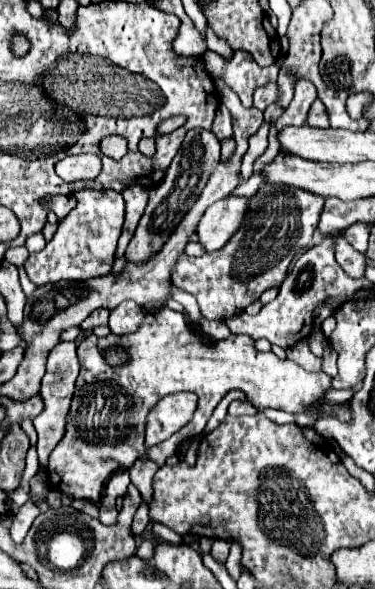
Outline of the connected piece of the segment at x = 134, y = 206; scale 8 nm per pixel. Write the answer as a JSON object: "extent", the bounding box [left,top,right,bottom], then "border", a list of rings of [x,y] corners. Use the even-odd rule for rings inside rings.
{"extent":[118,185,148,257],"border":[[[130,185],[124,189],[124,201],[126,201],[126,231],[122,231],[122,237],[118,241],[118,257],[126,253],[126,247],[134,235],[134,229],[144,213],[148,191],[142,185]]]}

